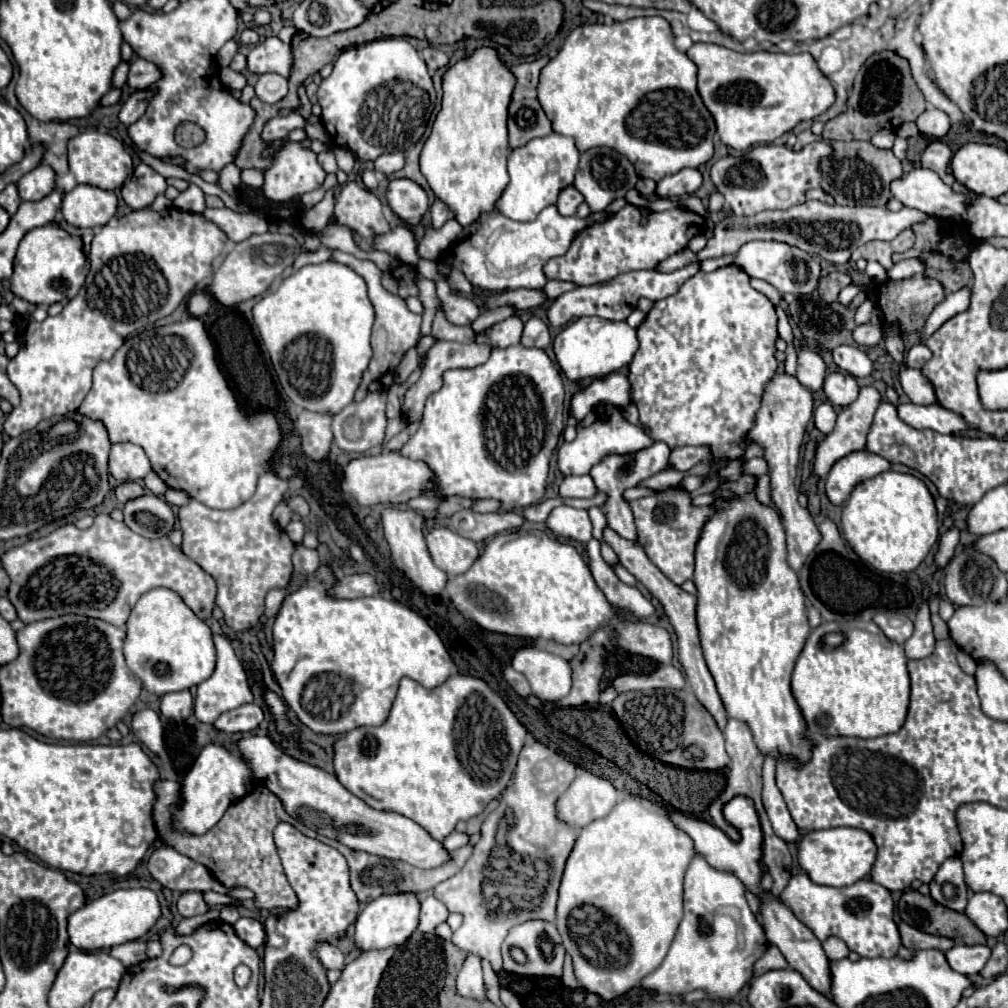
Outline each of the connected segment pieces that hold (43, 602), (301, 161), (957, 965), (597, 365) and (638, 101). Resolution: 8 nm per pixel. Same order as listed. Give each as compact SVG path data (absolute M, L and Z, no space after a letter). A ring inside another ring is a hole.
M98 514L86 530L66 524L44 538L14 546L2 554L2 566L10 576L8 600L24 624L64 616L66 612L124 626L138 598L152 588L174 590L202 620L210 618L216 606L214 578L184 552L176 550L166 536L156 540L142 538L108 514Z
M288 142L266 170L262 192L272 202L290 202L320 188L324 178L326 172L316 162L316 154L298 142Z
M956 944L954 948L950 948L946 952L946 958L948 958L948 964L960 972L960 974L966 974L966 976L972 976L972 974L978 974L984 964L988 962L990 958L990 948L988 946L966 946L966 944Z
M578 318L570 322L556 338L554 338L554 352L556 360L562 368L562 372L574 380L592 380L592 378L602 378L610 372L616 372L624 366L628 366L638 350L638 336L632 326L626 322L614 322L614 320L604 320L604 318ZM592 322L598 322L596 328L590 328Z
M648 16L648 18L632 18L632 20L626 20L626 22L614 22L614 24L586 24L586 26L578 26L574 28L558 56L554 60L550 60L542 74L540 74L540 84L538 84L538 100L546 112L546 116L552 120L552 128L554 132L558 134L564 134L564 136L570 136L576 140L576 148L580 152L586 152L594 146L608 146L608 148L614 148L616 152L622 152L622 156L626 156L640 178L652 178L652 180L662 180L662 176L668 176L668 174L674 174L682 168L698 168L702 164L706 164L712 154L714 154L714 132L716 132L716 126L714 126L714 118L712 114L708 112L708 108L702 104L702 98L698 96L698 88L696 88L696 64L684 54L684 52L678 52L676 46L674 46L674 36L672 36L672 30L670 30L670 24L662 18L662 16Z

